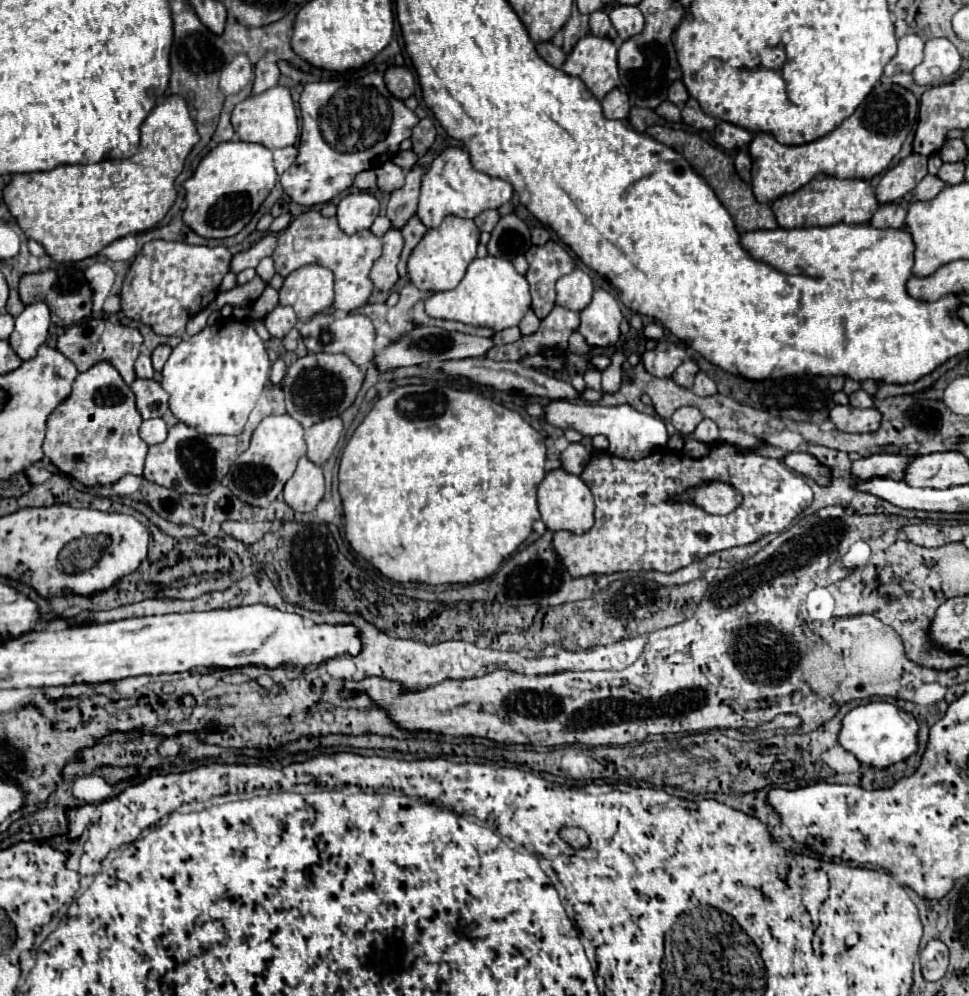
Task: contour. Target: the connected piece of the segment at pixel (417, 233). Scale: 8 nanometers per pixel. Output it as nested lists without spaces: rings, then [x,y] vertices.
[[[413,216],[407,224],[405,224],[405,228],[401,230],[401,234],[403,234],[403,240],[405,240],[405,246],[403,246],[403,252],[401,252],[401,260],[399,260],[399,276],[401,278],[407,278],[407,258],[409,258],[409,254],[411,254],[411,250],[419,244],[419,240],[423,238],[423,234],[427,232],[427,228],[419,222],[419,218],[417,216]]]

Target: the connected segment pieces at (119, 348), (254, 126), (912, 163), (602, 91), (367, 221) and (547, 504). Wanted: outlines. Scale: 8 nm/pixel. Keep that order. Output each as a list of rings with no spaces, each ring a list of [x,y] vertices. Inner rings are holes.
[[[85,318],[79,324],[73,324],[71,328],[67,328],[59,340],[57,340],[57,348],[61,354],[65,354],[79,372],[89,370],[93,364],[105,360],[111,366],[115,366],[115,370],[123,376],[123,380],[127,384],[131,384],[137,376],[133,370],[133,364],[139,356],[139,346],[143,342],[143,336],[139,334],[137,328],[127,328],[121,324],[113,324],[107,318]]]
[[[273,86],[273,88],[265,90],[263,94],[253,94],[253,96],[245,98],[243,102],[239,102],[233,108],[231,124],[235,128],[235,134],[243,142],[257,142],[269,150],[293,146],[297,140],[297,134],[299,134],[299,120],[297,120],[295,104],[293,104],[289,88],[285,88],[285,86]]]
[[[909,154],[897,166],[887,170],[885,176],[879,180],[877,190],[875,190],[879,204],[901,200],[925,176],[927,176],[927,158],[921,154]]]
[[[587,34],[575,44],[561,70],[581,78],[599,100],[621,84],[617,74],[617,48],[609,38]]]
[[[353,192],[337,204],[337,222],[345,234],[355,234],[371,228],[379,214],[379,202],[369,192]]]
[[[563,468],[559,470],[551,470],[543,482],[539,484],[539,494],[537,494],[537,502],[539,502],[539,512],[541,512],[541,520],[545,522],[545,526],[551,532],[559,532],[559,530],[567,530],[573,534],[585,534],[593,528],[595,516],[595,504],[593,504],[593,494],[589,490],[589,486],[579,478],[573,476],[569,472],[565,472]]]

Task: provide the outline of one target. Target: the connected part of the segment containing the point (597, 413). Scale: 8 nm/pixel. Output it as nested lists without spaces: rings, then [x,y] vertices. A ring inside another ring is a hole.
[[[551,400],[545,410],[545,420],[561,430],[573,428],[581,432],[583,436],[595,436],[603,434],[609,440],[607,451],[619,458],[629,458],[629,460],[641,460],[649,456],[651,452],[657,452],[665,448],[667,444],[667,430],[661,418],[657,416],[647,416],[631,408],[629,404],[623,406],[599,406],[599,404],[573,404],[567,400]]]

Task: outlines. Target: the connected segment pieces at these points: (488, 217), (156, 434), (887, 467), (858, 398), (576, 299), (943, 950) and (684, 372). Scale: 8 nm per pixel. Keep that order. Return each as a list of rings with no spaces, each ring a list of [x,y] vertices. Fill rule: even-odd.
[[[485,210],[485,212],[481,212],[473,222],[477,224],[477,228],[479,228],[479,230],[491,232],[491,230],[495,228],[497,220],[499,220],[499,212],[497,212],[497,210]]]
[[[153,418],[153,420],[143,420],[141,424],[141,438],[153,446],[159,444],[167,438],[167,426],[163,422],[163,418]]]
[[[873,454],[867,458],[859,458],[853,462],[851,474],[857,474],[857,478],[903,478],[905,468],[909,464],[907,456],[899,454]]]
[[[857,390],[849,396],[849,404],[855,408],[871,408],[873,406],[873,398],[865,392],[865,390]]]
[[[575,268],[557,280],[557,304],[569,310],[583,310],[591,302],[593,282],[589,274]]]
[[[931,940],[921,950],[921,972],[925,980],[939,980],[949,966],[949,948],[941,940]]]
[[[687,360],[683,362],[675,372],[673,372],[673,380],[679,384],[679,386],[685,386],[685,388],[691,388],[693,386],[693,380],[695,380],[695,374],[699,372],[697,364],[693,360]]]

